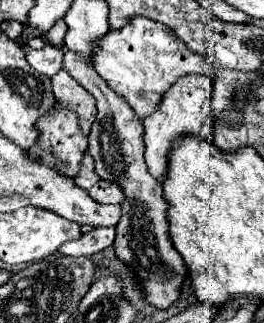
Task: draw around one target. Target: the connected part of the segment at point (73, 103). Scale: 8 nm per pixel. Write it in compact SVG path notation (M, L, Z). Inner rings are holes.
M59 71L55 77L51 77L53 91L57 97L57 103L65 111L75 111L79 119L79 127L85 135L89 135L91 125L95 121L97 109L95 109L95 99L89 91L85 91L67 71Z

